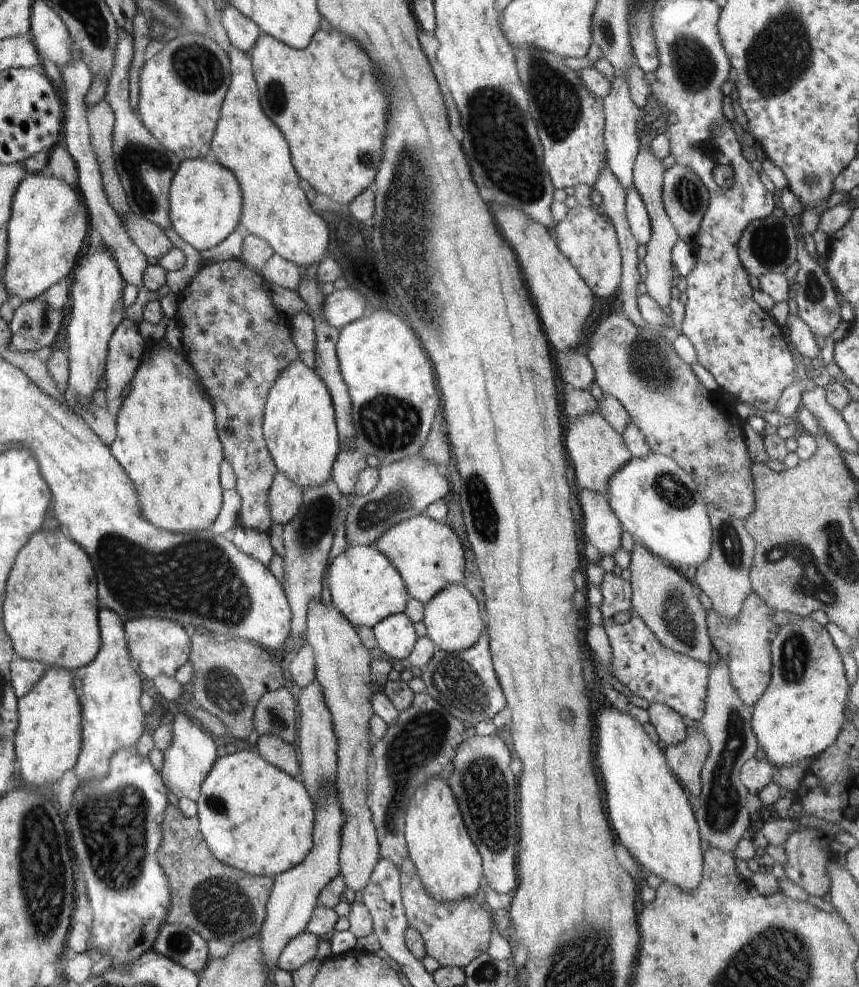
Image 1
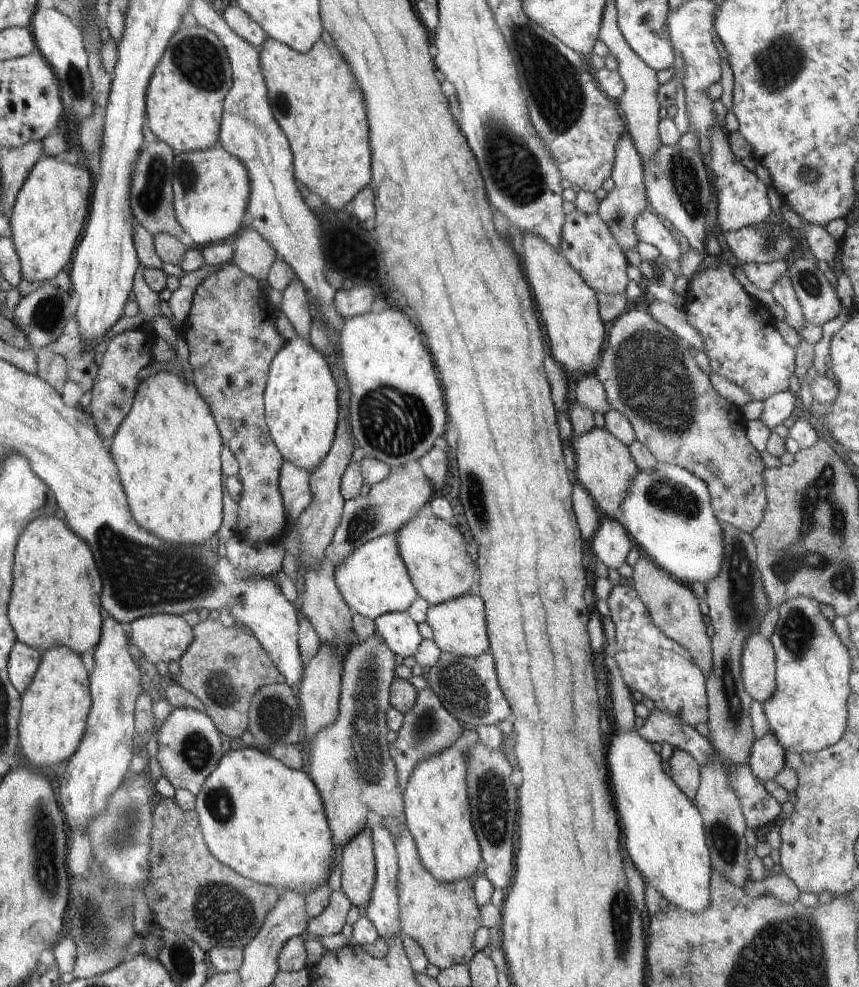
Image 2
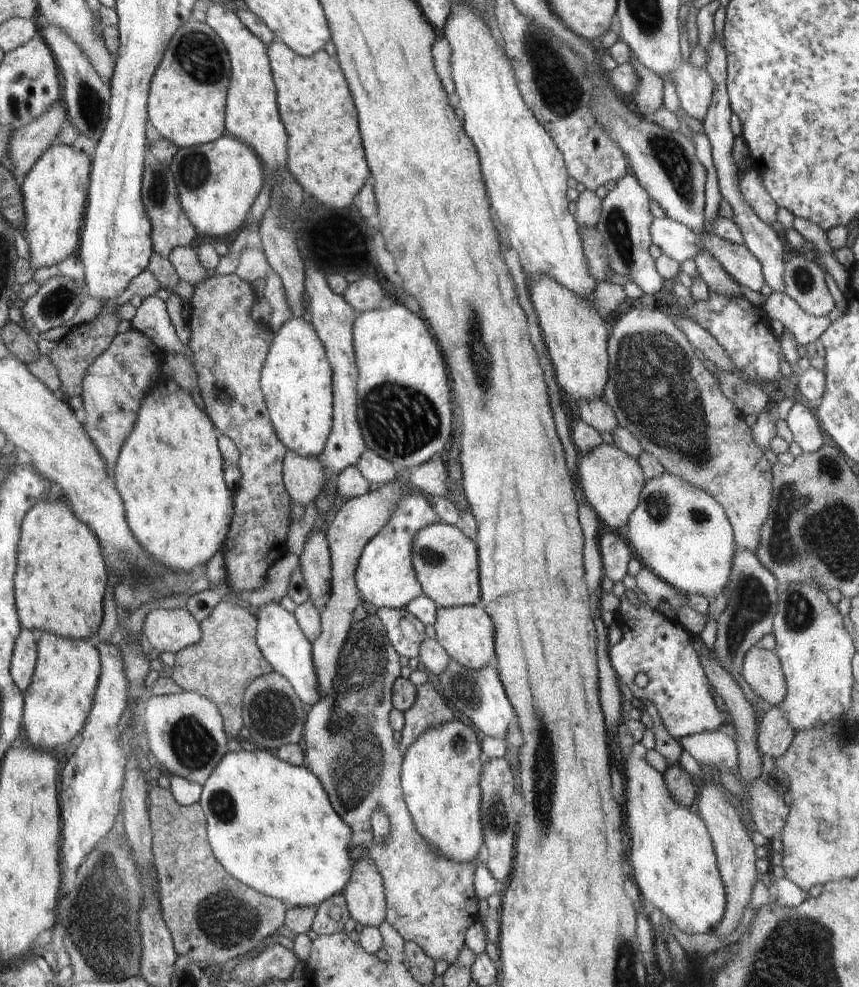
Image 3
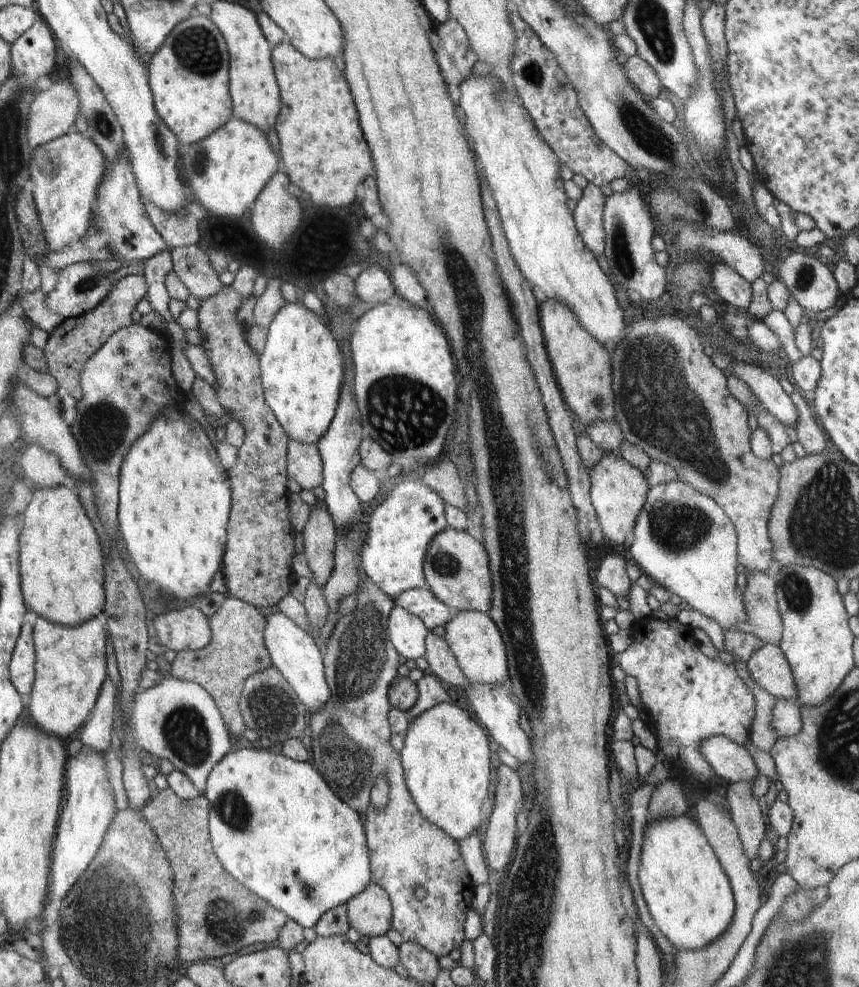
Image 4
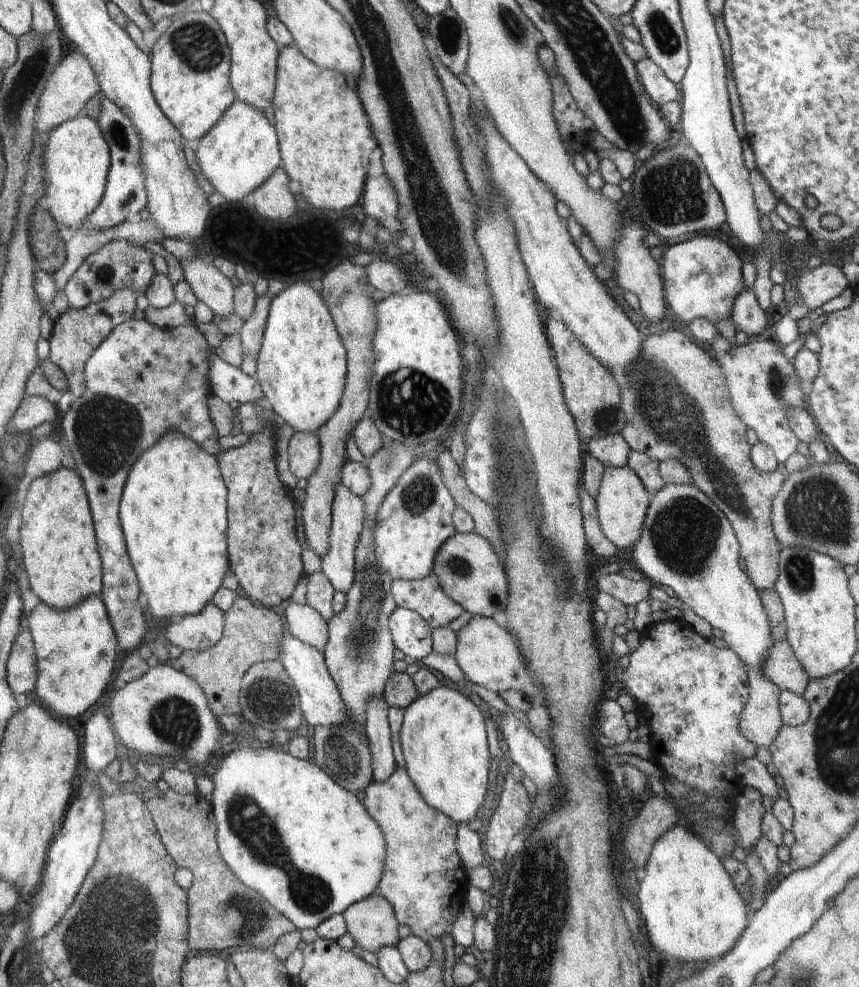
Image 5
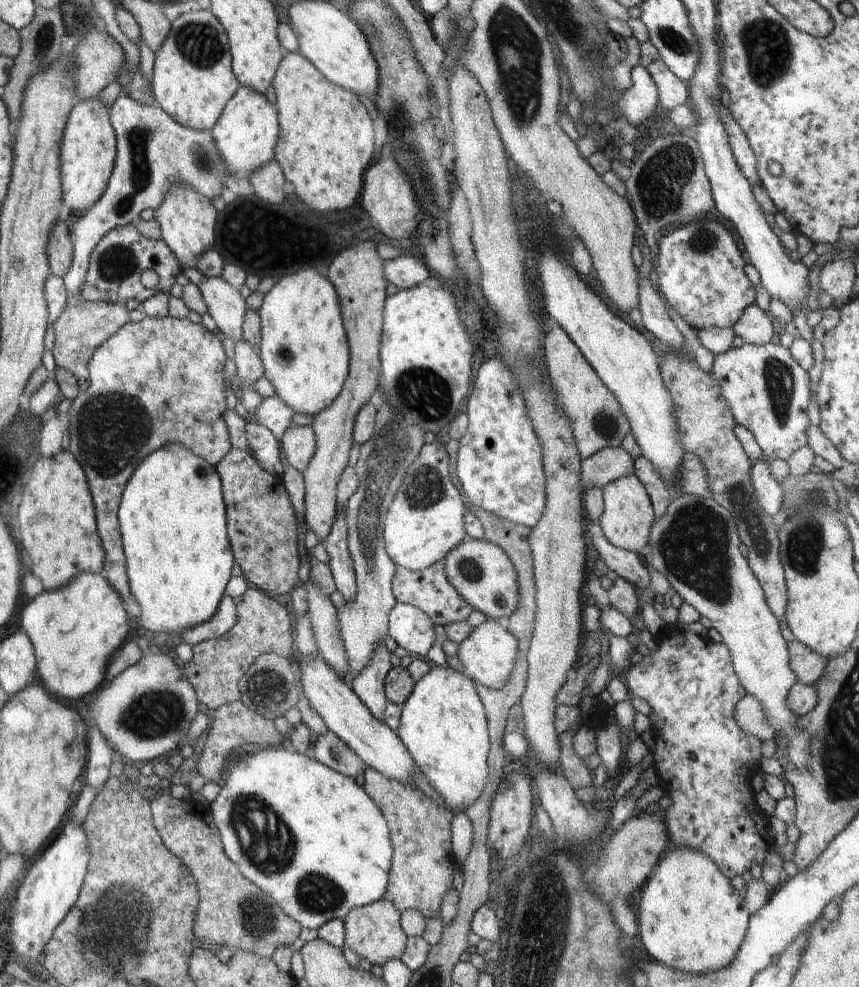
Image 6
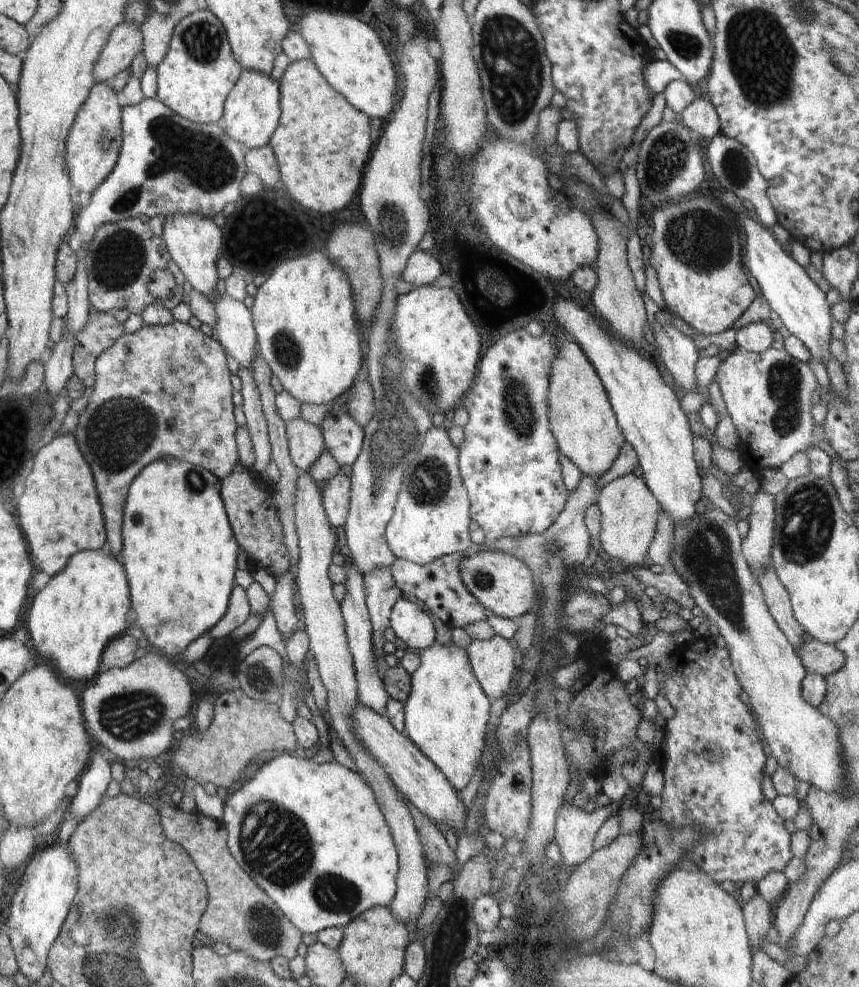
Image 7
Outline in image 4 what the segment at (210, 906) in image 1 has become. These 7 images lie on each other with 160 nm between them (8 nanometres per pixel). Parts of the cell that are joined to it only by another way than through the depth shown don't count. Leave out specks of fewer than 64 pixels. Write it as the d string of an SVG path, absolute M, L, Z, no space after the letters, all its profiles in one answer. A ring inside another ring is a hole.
M170 787L160 789L156 796L148 799L141 810L160 846L164 849L173 870L173 897L177 910L177 956L184 962L220 958L239 952L244 946L268 944L279 938L280 929L287 916L269 902L248 890L222 868L214 854L209 833L209 802L202 794L192 800L181 799Z

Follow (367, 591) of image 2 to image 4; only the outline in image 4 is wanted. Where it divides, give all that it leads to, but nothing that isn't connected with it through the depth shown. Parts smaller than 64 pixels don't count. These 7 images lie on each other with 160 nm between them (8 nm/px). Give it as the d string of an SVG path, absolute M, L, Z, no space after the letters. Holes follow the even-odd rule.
M406 480L392 491L370 515L367 523L368 531L363 538L362 554L360 554L360 570L364 578L368 578L386 595L394 600L399 594L410 589L427 587L425 574L423 573L424 557L426 549L435 534L441 533L448 523L445 517L445 502L436 492L430 490L421 480Z

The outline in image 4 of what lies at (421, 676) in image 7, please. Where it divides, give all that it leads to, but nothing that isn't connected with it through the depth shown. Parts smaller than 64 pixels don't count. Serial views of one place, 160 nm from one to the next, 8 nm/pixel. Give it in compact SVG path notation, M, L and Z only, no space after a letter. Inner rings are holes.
M454 702L440 703L410 721L404 745L398 756L404 771L404 782L421 815L441 828L457 843L477 833L484 819L480 806L488 796L488 786L493 782L494 768L490 764L490 742L486 732L472 716Z

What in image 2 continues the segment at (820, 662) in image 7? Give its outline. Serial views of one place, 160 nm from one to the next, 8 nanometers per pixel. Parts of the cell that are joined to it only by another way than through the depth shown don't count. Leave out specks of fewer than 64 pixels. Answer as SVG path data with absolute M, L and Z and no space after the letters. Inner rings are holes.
M754 631L743 642L740 664L746 692L759 703L770 700L776 688L775 652L759 631Z

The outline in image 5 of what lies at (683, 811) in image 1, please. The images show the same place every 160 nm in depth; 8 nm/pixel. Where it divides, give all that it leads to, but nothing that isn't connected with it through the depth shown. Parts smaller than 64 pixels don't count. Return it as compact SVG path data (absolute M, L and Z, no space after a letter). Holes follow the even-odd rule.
M678 824L654 841L639 882L636 907L646 924L651 945L667 959L682 964L708 964L720 959L741 938L750 914L765 901L753 898L748 905L702 836Z

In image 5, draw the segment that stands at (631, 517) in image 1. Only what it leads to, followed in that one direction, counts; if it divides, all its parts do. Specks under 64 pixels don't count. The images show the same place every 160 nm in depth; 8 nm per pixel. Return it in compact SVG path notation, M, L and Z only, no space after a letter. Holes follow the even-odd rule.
M667 484L651 496L640 538L632 545L632 556L640 570L650 581L670 590L690 606L700 618L724 632L728 648L745 665L753 666L762 676L761 664L765 654L777 639L770 630L769 618L764 610L757 588L748 573L740 569L740 547L727 516L693 484Z

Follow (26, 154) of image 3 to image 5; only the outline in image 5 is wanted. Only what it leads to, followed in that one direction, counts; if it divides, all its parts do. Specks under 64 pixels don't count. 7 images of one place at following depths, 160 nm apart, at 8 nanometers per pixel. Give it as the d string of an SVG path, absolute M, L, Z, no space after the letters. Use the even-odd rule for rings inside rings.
M78 50L61 59L54 72L49 76L46 88L39 98L38 112L34 130L36 137L44 139L45 135L63 122L80 116L85 104L100 94L100 85L95 78L95 70L89 60Z

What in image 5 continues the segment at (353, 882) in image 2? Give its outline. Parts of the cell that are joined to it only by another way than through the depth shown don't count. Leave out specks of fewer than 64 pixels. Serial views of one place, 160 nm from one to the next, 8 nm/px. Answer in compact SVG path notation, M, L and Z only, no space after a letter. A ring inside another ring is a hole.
M378 892L351 904L343 915L347 931L363 950L376 952L382 947L397 945L400 940L400 924L392 905Z

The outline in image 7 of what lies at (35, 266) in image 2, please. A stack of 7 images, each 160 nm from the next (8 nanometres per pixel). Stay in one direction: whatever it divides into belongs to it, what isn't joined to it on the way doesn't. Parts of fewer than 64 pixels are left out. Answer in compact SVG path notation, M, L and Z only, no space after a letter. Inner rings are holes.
M110 82L96 83L76 113L66 141L66 168L71 185L78 192L93 192L110 176L122 146L123 109Z

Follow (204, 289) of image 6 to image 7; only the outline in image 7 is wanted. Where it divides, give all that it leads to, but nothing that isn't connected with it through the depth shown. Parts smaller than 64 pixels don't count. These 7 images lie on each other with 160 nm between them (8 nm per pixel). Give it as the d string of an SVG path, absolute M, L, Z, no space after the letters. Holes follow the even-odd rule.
M226 293L217 294L213 303L217 314L214 335L226 353L235 358L239 366L253 372L253 358L257 334L253 325L251 309L243 301L233 299Z

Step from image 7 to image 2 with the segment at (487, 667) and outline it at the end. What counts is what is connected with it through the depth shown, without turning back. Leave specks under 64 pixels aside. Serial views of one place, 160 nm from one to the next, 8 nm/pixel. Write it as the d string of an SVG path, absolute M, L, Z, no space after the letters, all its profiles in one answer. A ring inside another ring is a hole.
M468 593L440 604L430 605L426 623L432 628L433 641L441 651L459 657L476 658L491 650L487 635L485 604L478 595Z

